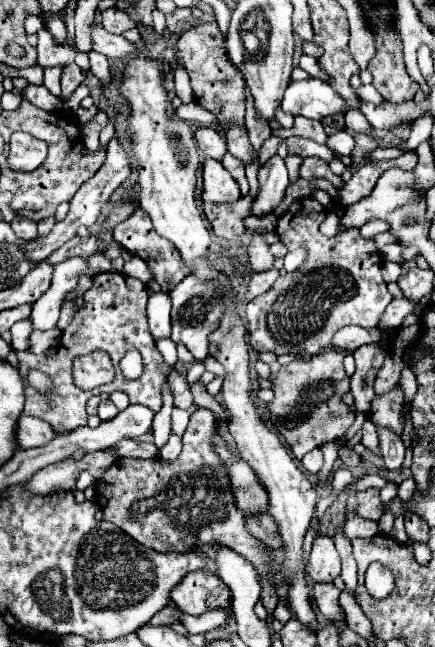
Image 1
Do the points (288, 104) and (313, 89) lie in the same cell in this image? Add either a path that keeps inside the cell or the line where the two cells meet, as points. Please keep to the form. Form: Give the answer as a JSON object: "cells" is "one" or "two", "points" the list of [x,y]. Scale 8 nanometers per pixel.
{"cells":"one","points":[[299,90]]}

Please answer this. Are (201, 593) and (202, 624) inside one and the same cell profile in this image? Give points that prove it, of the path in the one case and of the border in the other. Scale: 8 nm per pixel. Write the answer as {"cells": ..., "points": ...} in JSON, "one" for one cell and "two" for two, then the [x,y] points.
{"cells":"two","points":[[180,612],[186,613],[187,615],[201,616],[204,615],[207,611],[223,609],[223,611],[226,611],[227,614],[227,623]]}

